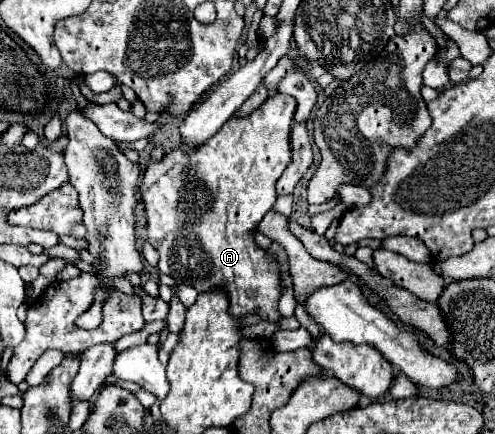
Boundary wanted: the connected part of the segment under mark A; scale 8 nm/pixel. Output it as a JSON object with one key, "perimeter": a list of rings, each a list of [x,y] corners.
{"perimeter":[[[281,93],[269,95],[265,103],[253,109],[247,117],[229,117],[215,137],[205,141],[205,145],[197,145],[193,151],[185,151],[177,145],[161,161],[149,161],[139,183],[139,201],[147,215],[147,239],[159,251],[159,271],[171,275],[177,283],[193,285],[199,293],[225,287],[231,301],[229,311],[233,315],[255,313],[269,321],[279,321],[277,261],[255,245],[251,231],[273,207],[277,199],[275,183],[291,161],[289,131],[295,109],[297,101],[293,97]]]}

